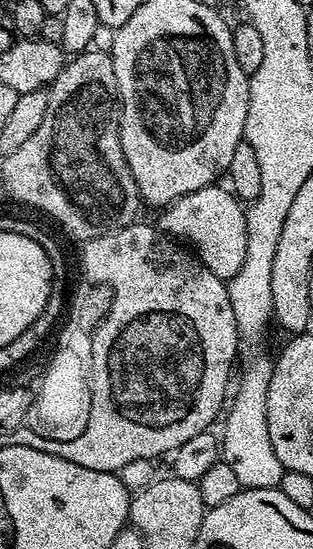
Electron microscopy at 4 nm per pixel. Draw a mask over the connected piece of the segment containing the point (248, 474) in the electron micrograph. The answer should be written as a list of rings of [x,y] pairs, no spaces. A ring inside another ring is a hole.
[[[241,346],[238,351],[238,375],[240,384],[235,384],[234,394],[230,399],[224,419],[224,455],[222,461],[234,469],[234,477],[238,477],[241,488],[270,489],[280,487],[286,472],[282,461],[278,461],[278,453],[274,453],[274,445],[270,445],[270,429],[266,421],[266,397],[270,393],[270,377],[274,359],[260,347]]]

